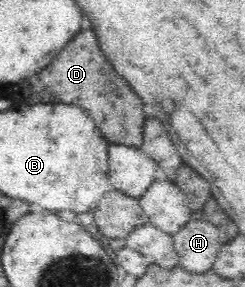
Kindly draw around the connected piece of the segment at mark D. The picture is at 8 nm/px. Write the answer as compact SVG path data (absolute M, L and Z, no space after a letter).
M93 30L79 32L61 50L59 58L55 58L41 74L35 74L35 78L31 78L31 88L27 90L27 94L27 98L33 100L29 104L65 102L81 106L93 118L93 122L99 126L110 144L138 148L142 145L145 126L143 102L107 62L107 58L99 50L99 42Z

